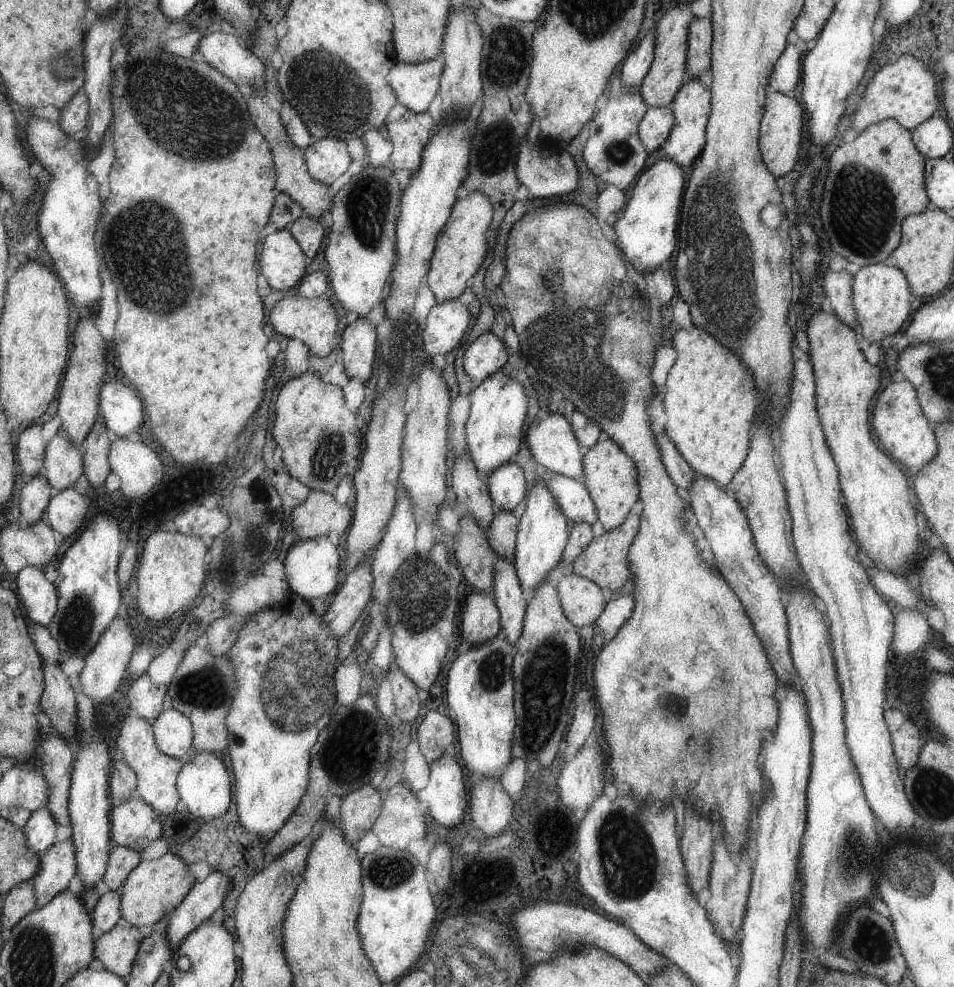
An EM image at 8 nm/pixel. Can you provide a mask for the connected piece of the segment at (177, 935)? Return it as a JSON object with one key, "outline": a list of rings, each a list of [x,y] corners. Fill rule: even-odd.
{"outline":[[[211,870],[204,882],[196,883],[166,922],[166,940],[170,948],[176,949],[184,938],[212,918],[226,900],[231,884],[232,878],[222,870]]]}

